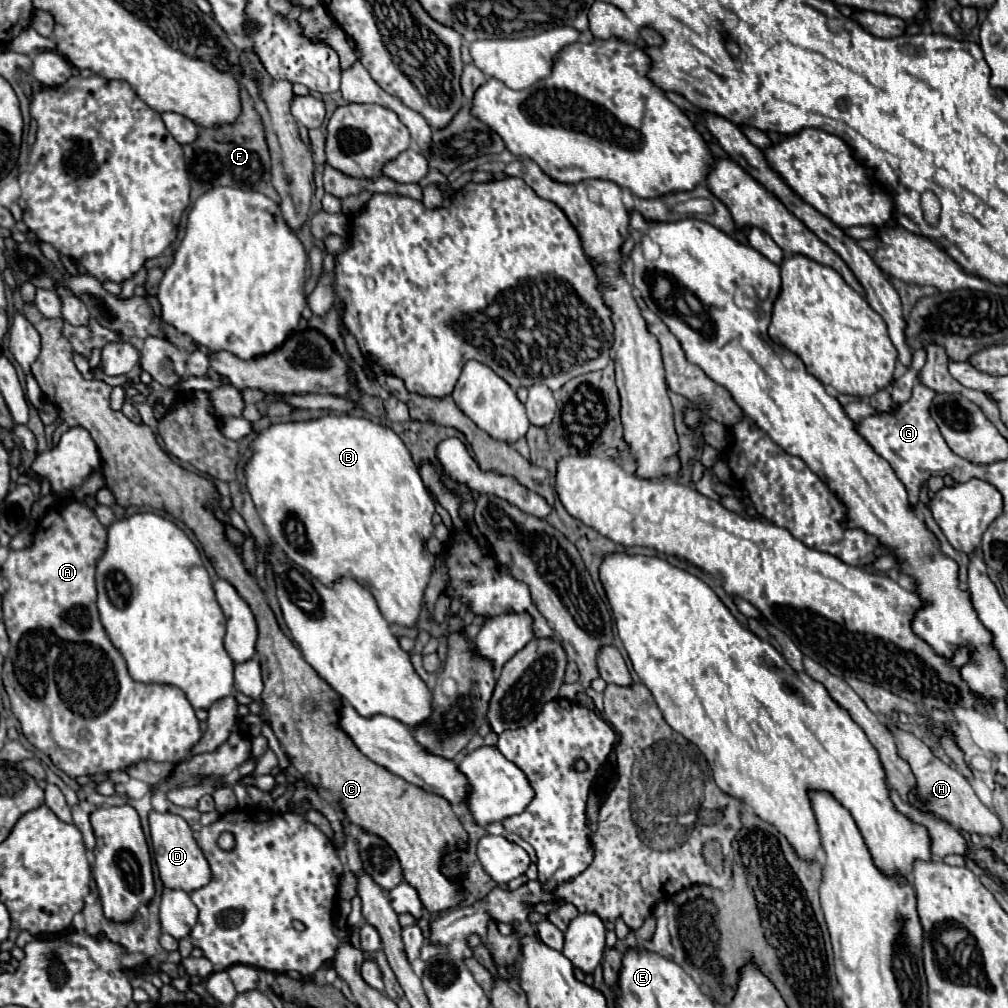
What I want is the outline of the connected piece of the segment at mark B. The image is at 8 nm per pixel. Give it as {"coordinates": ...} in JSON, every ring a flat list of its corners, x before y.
{"coordinates":[[341,414,341,416,321,416,321,418,305,420,305,422,271,424,269,428,261,430,255,436,255,440,249,444,249,448,251,448,251,458,245,466,247,490,249,490,249,494,257,506,257,512,259,512,259,516,271,536,271,542,275,546,279,546,295,564,303,566,307,572,311,572,311,576,315,576,319,582,323,582,327,586,331,586,339,576,347,576,347,578,357,580,361,586,365,586,375,596,379,610,389,624,413,626,419,616,419,610,423,606,423,590,425,590,429,576,433,572,433,566,435,566,435,556,431,556,425,550,425,542,433,534,431,518,435,514,435,504,433,504,431,496,427,494,427,490,421,482,421,476,417,472,417,466,415,466,409,450,405,448,403,440,391,428,383,428,379,424,373,424,367,418]]}

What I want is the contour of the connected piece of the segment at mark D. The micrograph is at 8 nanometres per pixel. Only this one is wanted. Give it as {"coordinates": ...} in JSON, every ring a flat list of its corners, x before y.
{"coordinates":[[153,810,149,814,149,826,151,826,151,842,153,842,155,862,157,862,159,876,163,880,165,888,193,892,197,888,207,886,207,882,211,882,209,864,193,838,193,830,189,828,189,824,181,816,175,816,171,812,159,814]]}

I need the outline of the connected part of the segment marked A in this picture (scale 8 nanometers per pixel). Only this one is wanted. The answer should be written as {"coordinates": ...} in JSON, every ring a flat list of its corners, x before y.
{"coordinates":[[71,502,67,506,61,506,57,512,45,516,41,520,43,530,38,530,35,534,33,545,23,550,9,550,9,558,3,564,3,576,9,580,9,590,3,596,3,620,7,626,7,634,11,640,11,648,9,648,9,658,5,658,3,664,3,684,5,690,11,698,11,710,15,714,15,718,21,722,21,730,25,734,25,738,39,748,43,754,47,754,53,764,57,768,61,768,65,774,69,774,71,778,77,776,91,776,91,774,105,774,111,770,125,770,127,766,139,762,139,760,159,760,159,762,181,762,183,758,187,758,191,754,191,748,199,742,201,738,201,728,199,728,199,720,195,716,193,706,187,702,185,694,175,688,175,686,163,686,163,684,141,684,135,682,125,666,123,656,119,654,119,650,111,644,111,640,107,638,99,614,97,614,97,606,95,606,95,598,97,598,97,590,95,590,95,562,97,558,103,554,105,548,105,526,99,524,99,520,95,518,93,510,83,506,81,502]]}

